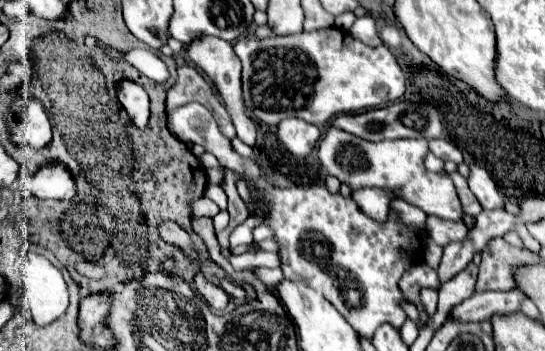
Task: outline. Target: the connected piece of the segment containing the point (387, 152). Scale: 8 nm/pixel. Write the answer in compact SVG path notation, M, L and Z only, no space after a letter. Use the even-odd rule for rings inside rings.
M330 127L318 145L318 155L320 155L324 169L342 181L348 181L352 185L352 189L386 187L386 189L392 189L396 193L396 197L402 197L408 203L420 207L426 215L438 215L442 219L450 219L450 221L462 219L464 213L462 213L462 205L456 195L452 179L436 175L436 173L428 173L424 169L426 153L428 153L426 139L396 139L396 141L368 143L368 141L362 141L336 127ZM342 159L346 159L346 163L342 163ZM344 167L348 167L348 169L344 169Z

